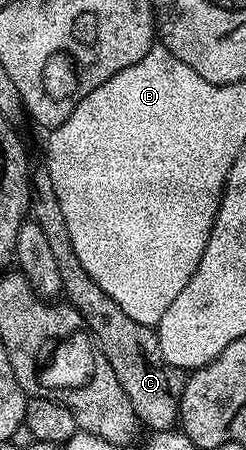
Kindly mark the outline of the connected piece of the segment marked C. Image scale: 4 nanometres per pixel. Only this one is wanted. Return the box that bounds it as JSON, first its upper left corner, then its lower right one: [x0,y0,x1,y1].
[29,167,185,432]

